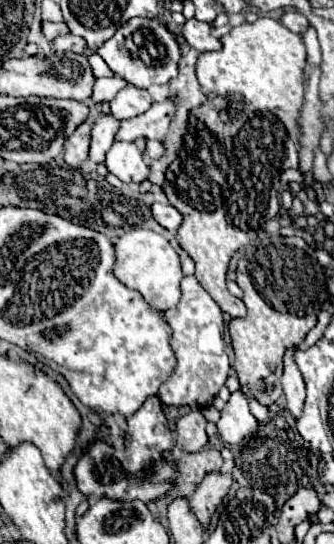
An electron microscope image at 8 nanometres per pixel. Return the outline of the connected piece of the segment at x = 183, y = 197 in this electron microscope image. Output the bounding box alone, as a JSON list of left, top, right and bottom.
[163,17,307,317]

